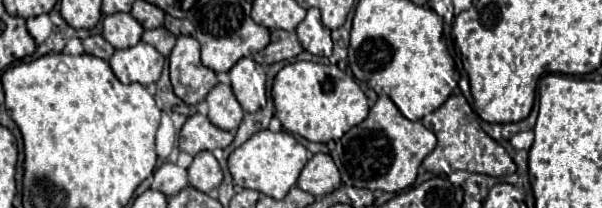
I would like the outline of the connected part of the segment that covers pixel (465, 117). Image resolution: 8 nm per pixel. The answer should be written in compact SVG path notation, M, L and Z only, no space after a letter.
M451 95L447 103L443 103L437 111L425 115L421 123L431 129L437 137L437 147L425 157L423 167L433 175L451 175L451 171L463 169L469 173L483 173L491 177L505 177L515 173L515 163L509 153L497 145L479 125L477 115L469 107L463 95Z

